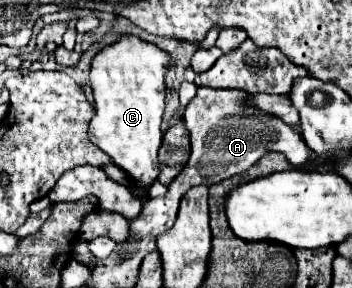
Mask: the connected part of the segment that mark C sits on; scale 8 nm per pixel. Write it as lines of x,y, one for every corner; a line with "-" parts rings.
123,35
115,45
103,47
91,67
91,87
93,87
93,97
95,97
95,117
89,123
89,139
105,151
111,161
127,173
129,183
133,185
131,193
137,199
145,199
149,193
149,187
153,181
159,177
159,161
157,161
157,151
161,147
161,117
165,109
165,73
169,69
169,55
161,51
157,45
141,41
139,37
133,35

